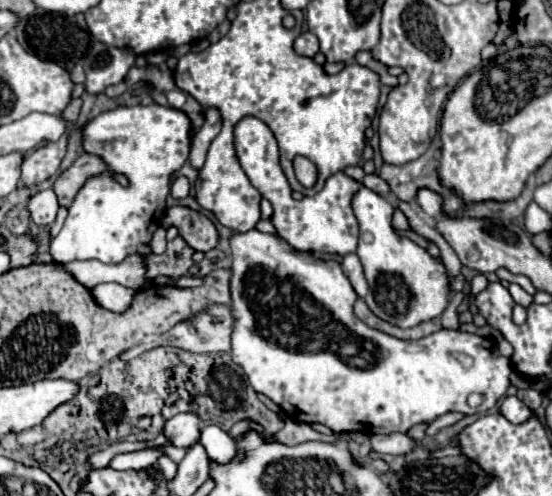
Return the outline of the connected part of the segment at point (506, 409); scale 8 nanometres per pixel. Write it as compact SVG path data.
M507 396L499 410L511 424L523 424L531 416L531 410L517 396Z

